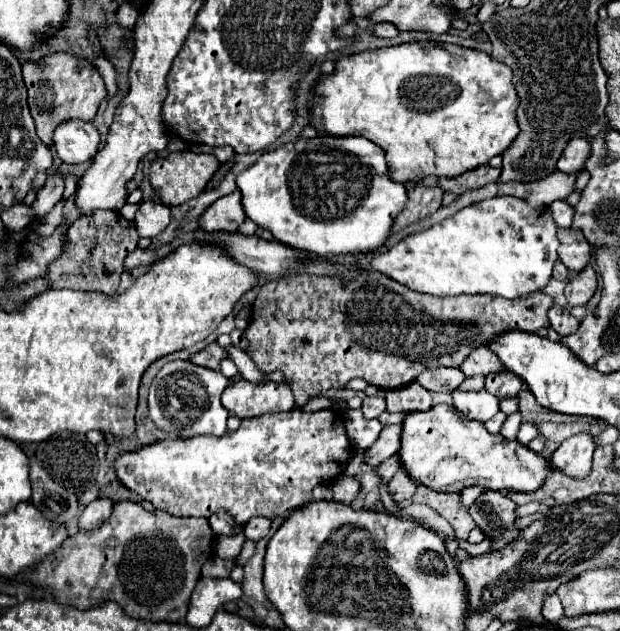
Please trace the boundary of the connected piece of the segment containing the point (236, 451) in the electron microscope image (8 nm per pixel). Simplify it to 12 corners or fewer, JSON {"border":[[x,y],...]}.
{"border":[[291,410],[121,452],[173,516],[311,502],[351,458],[343,416]]}

